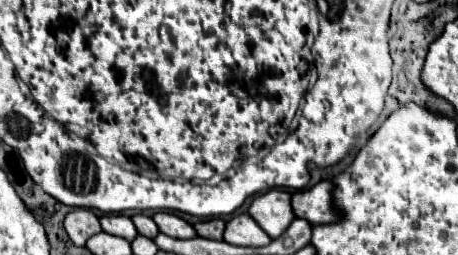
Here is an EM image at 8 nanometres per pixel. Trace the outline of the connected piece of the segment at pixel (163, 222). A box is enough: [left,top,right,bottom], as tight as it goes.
[153,211,197,239]

